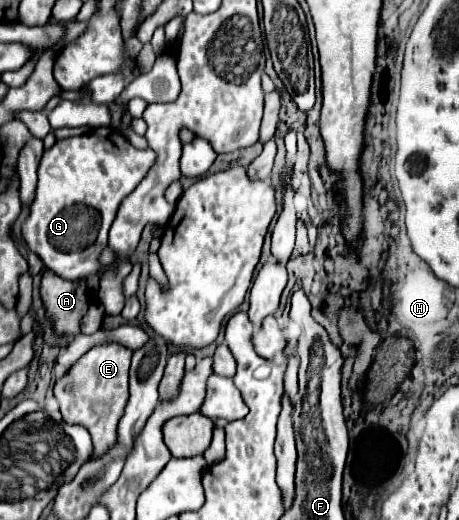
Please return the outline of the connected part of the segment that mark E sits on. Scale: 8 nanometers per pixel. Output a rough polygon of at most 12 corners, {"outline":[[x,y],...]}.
{"outline":[[91,347],[53,391],[95,455],[115,443],[133,351]]}

